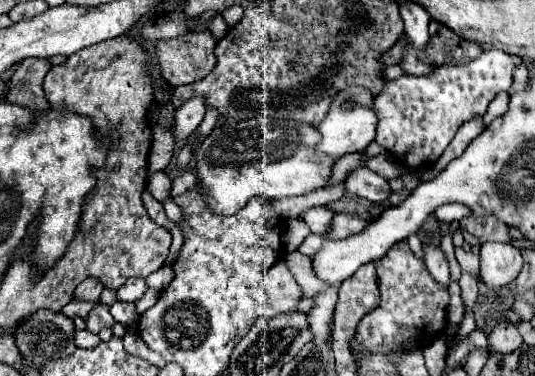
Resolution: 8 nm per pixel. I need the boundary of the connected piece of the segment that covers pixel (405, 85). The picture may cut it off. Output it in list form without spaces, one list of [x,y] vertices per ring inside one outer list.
[[[488,49],[468,63],[434,67],[422,77],[402,75],[374,97],[374,113],[378,117],[376,141],[402,165],[410,169],[428,167],[444,153],[464,121],[474,115],[484,115],[490,101],[500,91],[510,89],[512,77],[514,61],[508,53],[498,49]]]

